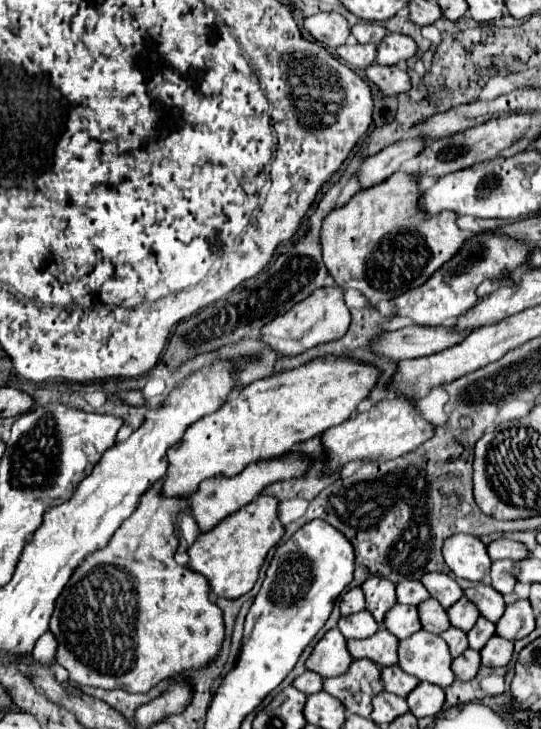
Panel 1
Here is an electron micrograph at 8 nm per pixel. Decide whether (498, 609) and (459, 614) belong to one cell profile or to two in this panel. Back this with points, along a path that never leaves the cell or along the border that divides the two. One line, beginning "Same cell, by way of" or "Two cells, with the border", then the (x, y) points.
Two cells, with the border (464, 595), (466, 595), (470, 599), (470, 602), (473, 602), (478, 607), (478, 610), (480, 611), (481, 615)

